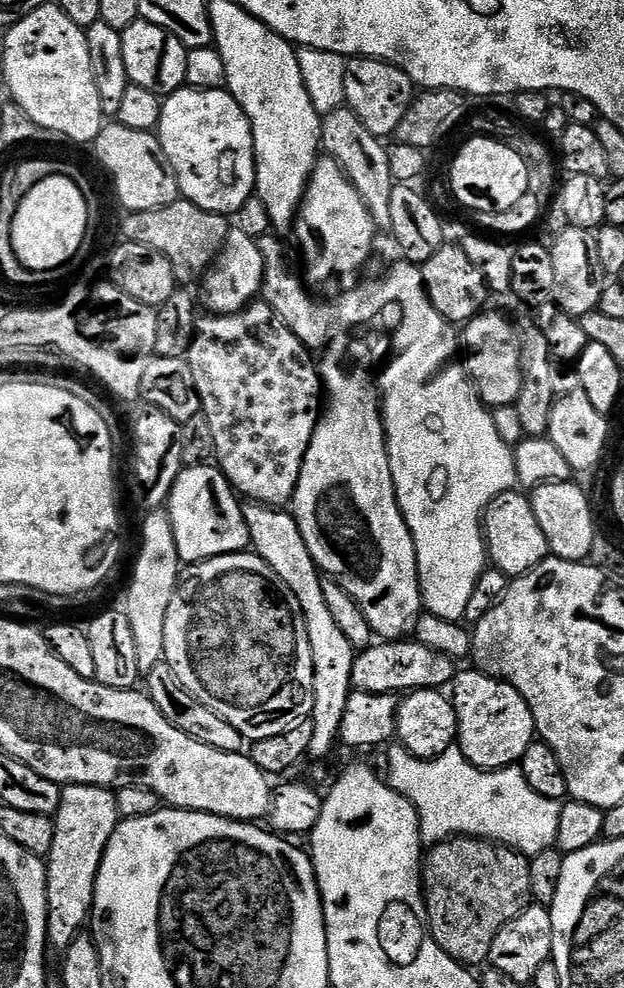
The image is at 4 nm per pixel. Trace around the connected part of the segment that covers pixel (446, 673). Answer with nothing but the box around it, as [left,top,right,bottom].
[352,638,457,694]

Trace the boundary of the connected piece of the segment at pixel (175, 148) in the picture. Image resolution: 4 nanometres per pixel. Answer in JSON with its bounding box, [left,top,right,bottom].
[160,86,256,214]

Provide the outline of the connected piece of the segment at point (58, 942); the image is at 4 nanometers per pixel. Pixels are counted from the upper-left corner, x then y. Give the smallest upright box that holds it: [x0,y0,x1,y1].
[46,784,121,950]

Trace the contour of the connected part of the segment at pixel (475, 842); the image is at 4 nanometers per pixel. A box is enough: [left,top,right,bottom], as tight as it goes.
[422,836,533,966]

